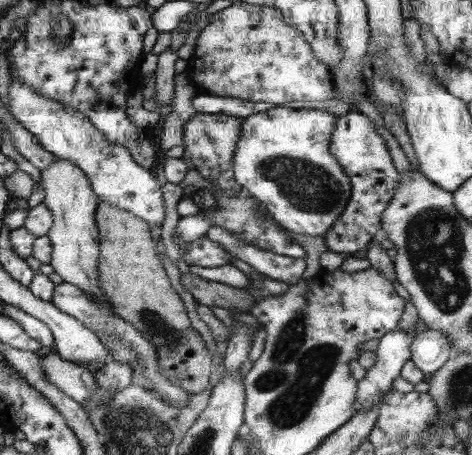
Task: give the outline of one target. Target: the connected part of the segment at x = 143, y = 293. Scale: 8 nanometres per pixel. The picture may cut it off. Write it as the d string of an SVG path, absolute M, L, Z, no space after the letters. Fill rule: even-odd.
M99 200L95 212L95 221L99 230L99 285L117 316L132 324L142 337L150 342L157 354L159 372L172 384L182 388L188 394L200 394L211 384L211 372L213 369L213 355L206 347L202 336L192 328L186 306L170 283L166 271L157 255L155 242L150 235L150 226L141 218L120 210L115 206Z

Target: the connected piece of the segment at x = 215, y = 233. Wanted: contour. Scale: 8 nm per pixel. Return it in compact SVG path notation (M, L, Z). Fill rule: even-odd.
M213 224L206 235L210 240L219 242L231 258L247 262L252 269L265 274L272 280L279 280L288 285L296 284L302 279L302 274L306 270L304 259L262 250L235 237L221 226Z

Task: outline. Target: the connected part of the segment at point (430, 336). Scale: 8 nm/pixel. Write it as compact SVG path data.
M436 330L422 331L410 345L411 357L423 374L433 375L452 355L449 338Z

